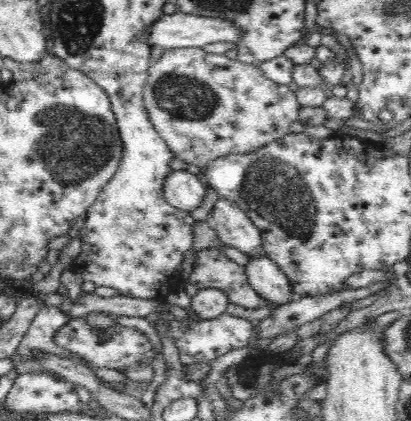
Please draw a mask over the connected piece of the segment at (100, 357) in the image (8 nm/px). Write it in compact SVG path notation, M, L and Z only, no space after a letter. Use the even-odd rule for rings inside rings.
M72 318L56 331L53 339L56 345L62 346L66 351L73 352L76 356L86 360L90 368L99 366L100 368L115 368L124 372L132 365L138 363L151 365L154 360L154 348L146 334L120 324L109 330L100 331L88 325L84 318Z

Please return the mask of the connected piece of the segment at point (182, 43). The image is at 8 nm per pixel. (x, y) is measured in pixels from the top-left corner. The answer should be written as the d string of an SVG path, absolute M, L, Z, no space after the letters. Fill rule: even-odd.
M184 13L164 14L149 29L147 43L151 48L160 47L172 50L172 48L204 48L207 44L218 42L230 42L240 44L243 38L243 29L228 20L219 20L208 16L196 16Z

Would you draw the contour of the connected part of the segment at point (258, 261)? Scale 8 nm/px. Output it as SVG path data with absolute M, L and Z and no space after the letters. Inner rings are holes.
M250 256L245 269L252 288L268 303L280 306L294 301L288 277L268 256Z

